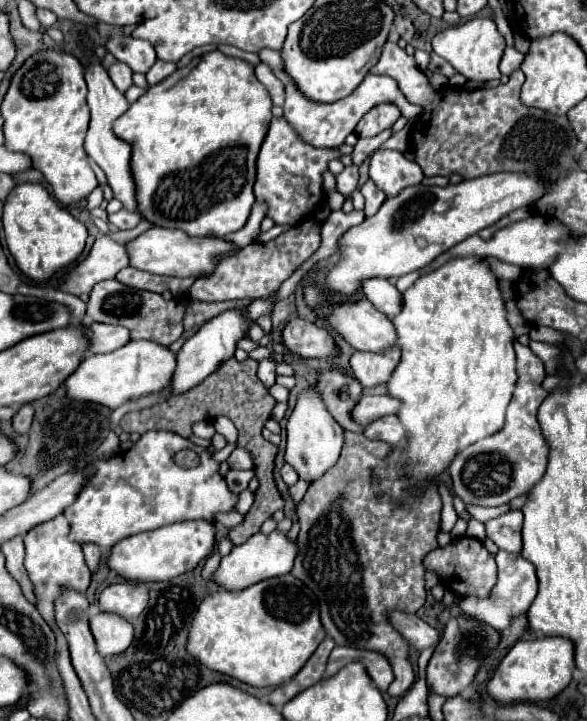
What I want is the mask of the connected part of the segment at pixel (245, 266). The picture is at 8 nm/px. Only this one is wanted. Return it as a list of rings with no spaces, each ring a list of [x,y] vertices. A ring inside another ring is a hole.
[[[304,220],[290,228],[286,234],[278,238],[258,244],[252,242],[250,246],[242,248],[234,258],[228,258],[218,264],[216,272],[208,278],[198,278],[188,296],[204,302],[218,302],[218,300],[236,300],[236,298],[262,298],[276,290],[292,272],[302,266],[320,246],[320,226],[314,220]]]

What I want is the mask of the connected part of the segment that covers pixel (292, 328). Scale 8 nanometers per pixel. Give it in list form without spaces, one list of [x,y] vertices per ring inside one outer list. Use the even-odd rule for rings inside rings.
[[[302,318],[288,322],[288,326],[284,328],[284,342],[294,354],[302,358],[328,360],[338,356],[338,346],[332,334]]]

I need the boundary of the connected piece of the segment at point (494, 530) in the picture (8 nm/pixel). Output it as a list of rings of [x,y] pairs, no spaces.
[[[510,510],[494,520],[486,522],[488,538],[506,552],[518,554],[522,550],[522,512]]]

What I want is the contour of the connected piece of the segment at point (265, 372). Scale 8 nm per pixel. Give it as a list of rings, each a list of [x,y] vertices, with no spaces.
[[[262,360],[258,366],[258,378],[270,388],[276,382],[276,362],[274,360]]]

